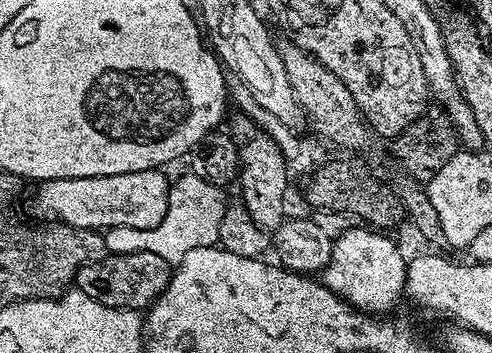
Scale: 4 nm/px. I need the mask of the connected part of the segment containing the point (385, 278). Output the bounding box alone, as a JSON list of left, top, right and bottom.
[319,224,407,316]

